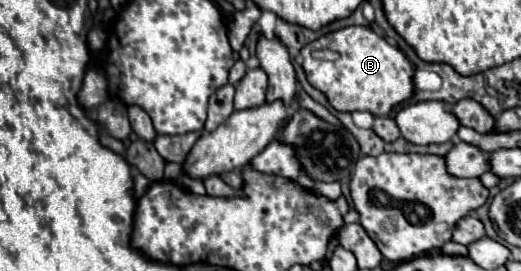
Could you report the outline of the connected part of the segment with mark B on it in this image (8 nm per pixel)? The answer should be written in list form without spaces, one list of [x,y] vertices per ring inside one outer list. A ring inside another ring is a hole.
[[[347,26],[347,28],[341,28],[341,30],[329,32],[329,34],[317,38],[315,42],[305,44],[301,48],[301,58],[303,58],[303,70],[307,74],[309,84],[313,88],[321,90],[327,96],[329,104],[337,112],[367,110],[373,116],[385,116],[397,104],[401,104],[401,102],[405,102],[405,100],[409,100],[413,96],[413,66],[411,66],[411,62],[405,58],[405,54],[397,46],[387,44],[387,40],[377,36],[367,26]],[[313,50],[323,50],[325,56],[321,60],[313,58],[311,56]]]

